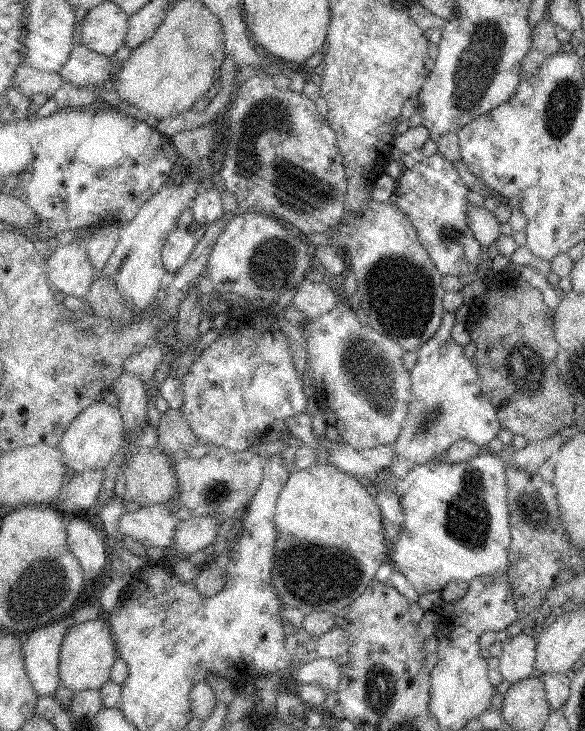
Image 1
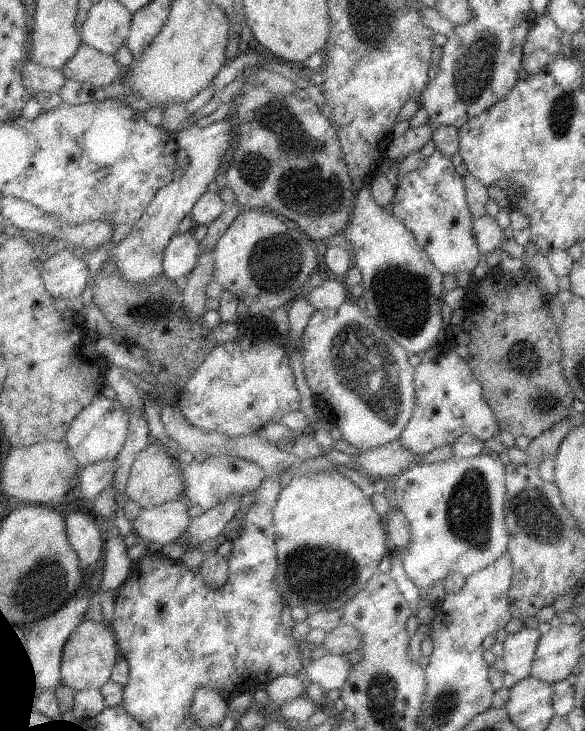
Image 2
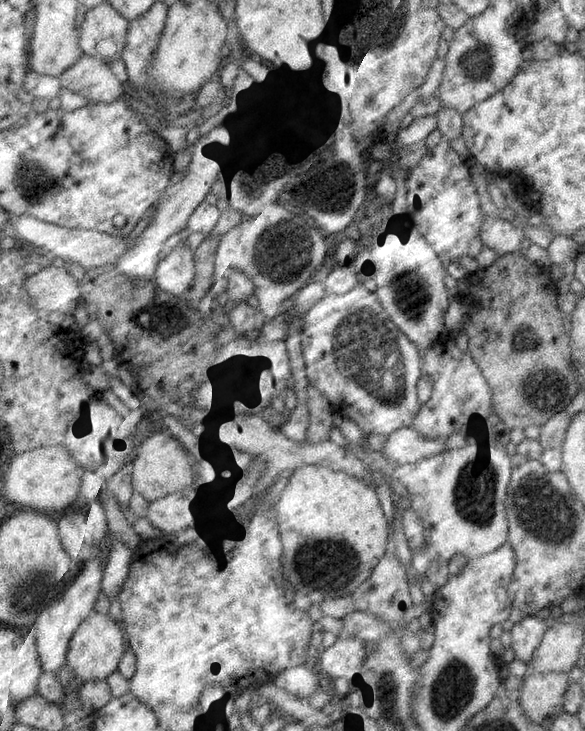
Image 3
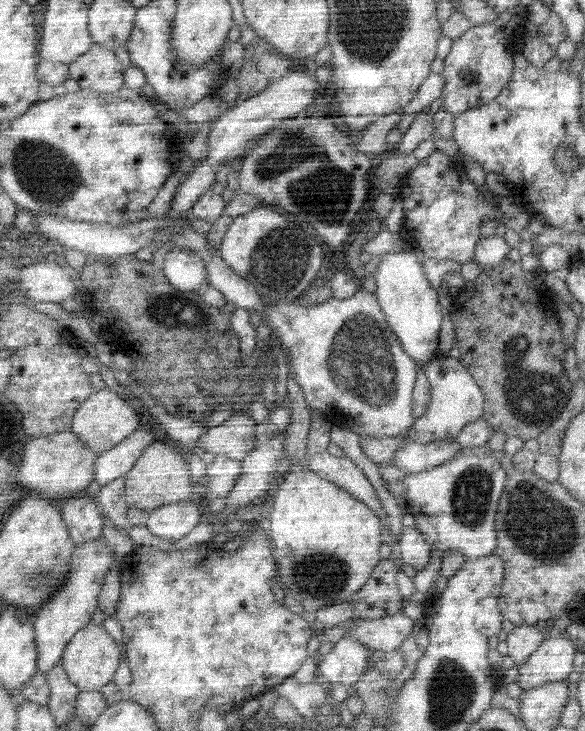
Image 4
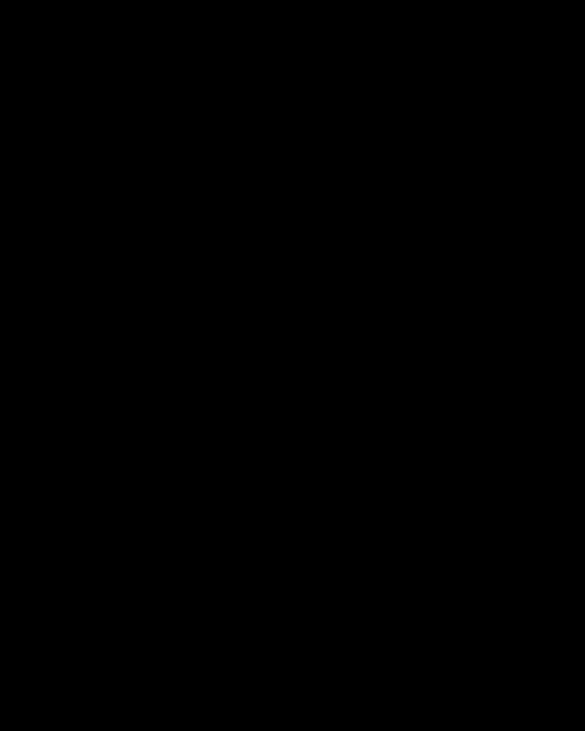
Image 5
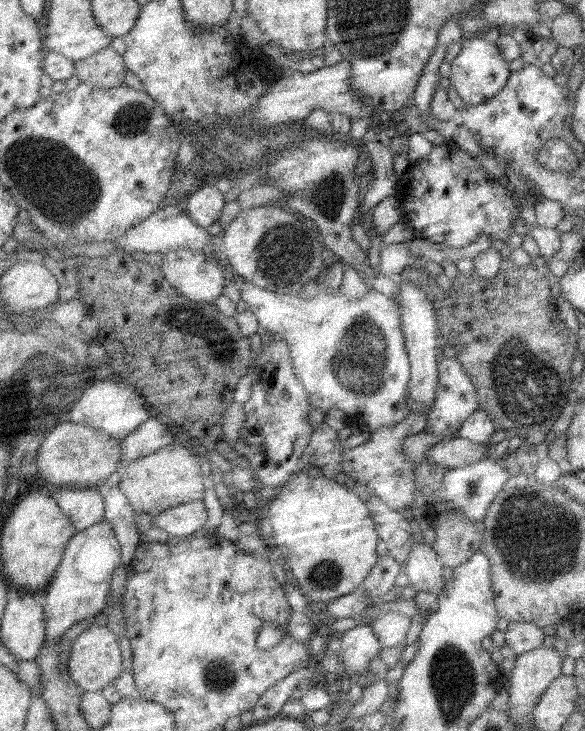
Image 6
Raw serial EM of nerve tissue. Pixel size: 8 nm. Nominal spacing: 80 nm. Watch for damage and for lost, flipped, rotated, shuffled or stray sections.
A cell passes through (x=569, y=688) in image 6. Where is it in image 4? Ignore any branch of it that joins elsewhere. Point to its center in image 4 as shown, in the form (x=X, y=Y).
(x=540, y=708)

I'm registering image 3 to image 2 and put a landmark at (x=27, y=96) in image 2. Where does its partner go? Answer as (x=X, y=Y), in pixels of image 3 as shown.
(x=22, y=106)

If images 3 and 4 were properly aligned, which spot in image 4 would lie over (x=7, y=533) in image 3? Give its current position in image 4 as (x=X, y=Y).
(x=12, y=523)

